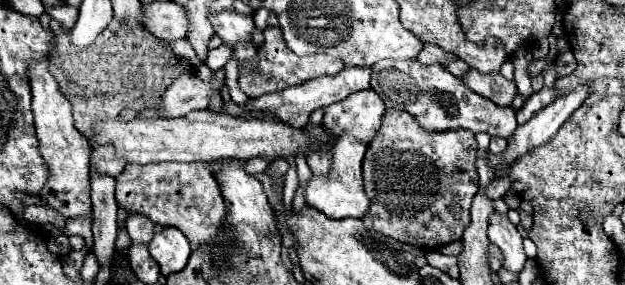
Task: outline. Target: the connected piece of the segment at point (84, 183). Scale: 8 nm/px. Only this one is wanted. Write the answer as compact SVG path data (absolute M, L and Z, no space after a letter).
M47 61L37 63L29 69L31 77L31 93L33 93L33 117L35 117L35 131L41 147L41 157L47 163L49 171L49 183L43 185L41 197L57 209L67 219L83 219L91 215L91 199L89 199L89 155L91 145L89 141L75 129L73 115L71 115L71 103L65 99L65 95L59 91L57 81L47 69Z

